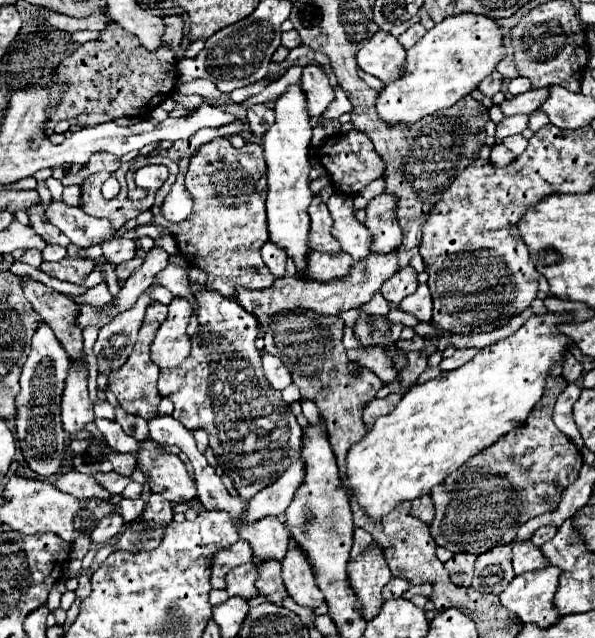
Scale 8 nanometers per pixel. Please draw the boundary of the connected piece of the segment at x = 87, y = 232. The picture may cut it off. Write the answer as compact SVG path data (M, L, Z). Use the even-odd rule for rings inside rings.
M51 200L49 204L45 204L45 216L47 216L49 224L61 228L61 232L65 232L65 236L75 246L81 246L81 248L101 244L101 242L113 238L113 234L115 234L115 230L111 228L109 222L87 216L81 208L67 206L57 200Z

